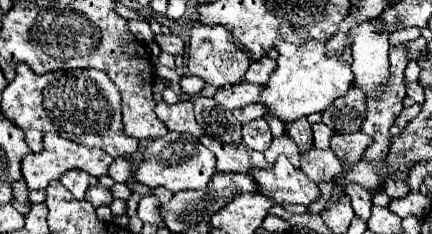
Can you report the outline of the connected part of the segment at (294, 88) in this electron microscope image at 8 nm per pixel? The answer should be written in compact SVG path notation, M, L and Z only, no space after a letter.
M284 40L274 42L278 52L276 70L270 74L258 104L266 108L266 116L276 116L280 122L288 124L312 112L324 112L336 98L344 96L354 78L350 64L352 54L344 52L340 56L326 56L324 42L306 42L304 46L288 44Z

